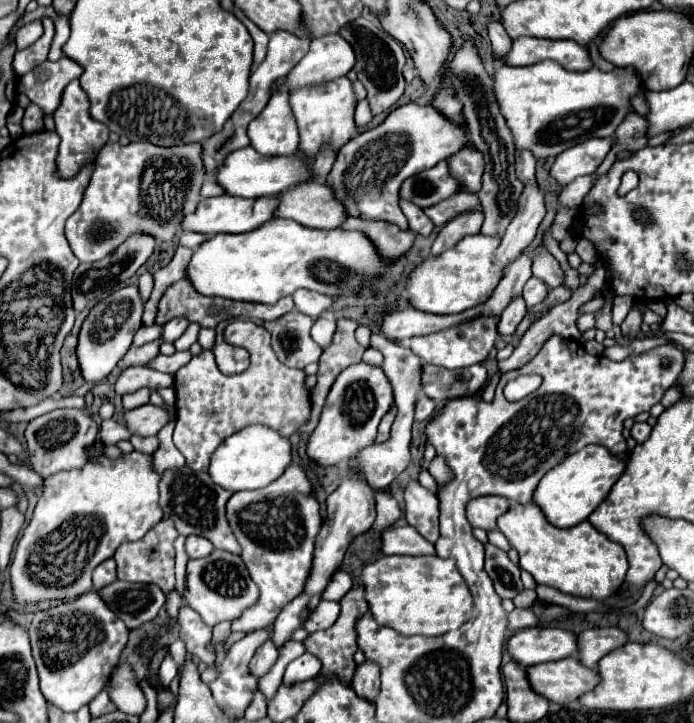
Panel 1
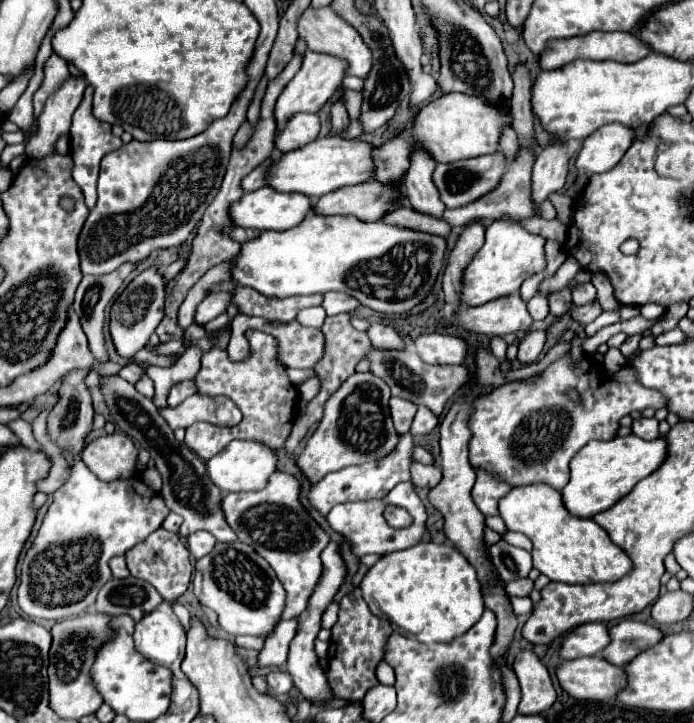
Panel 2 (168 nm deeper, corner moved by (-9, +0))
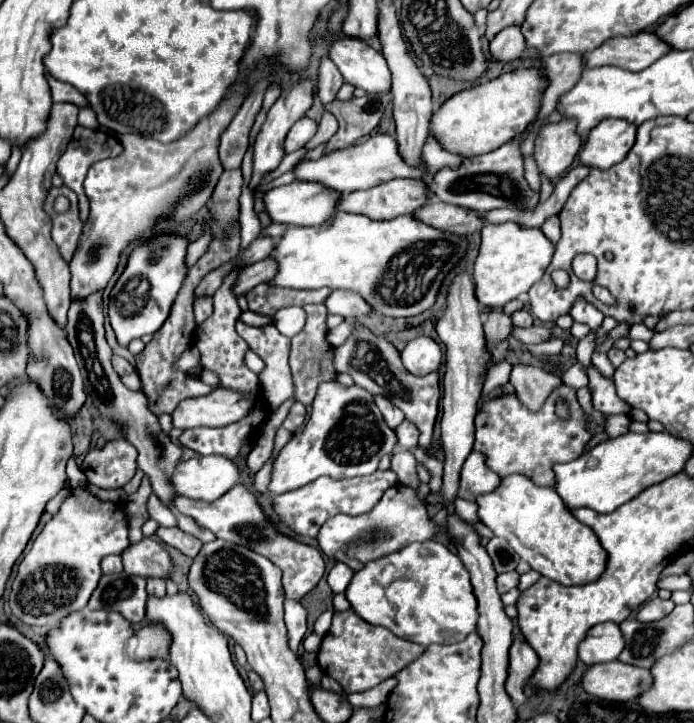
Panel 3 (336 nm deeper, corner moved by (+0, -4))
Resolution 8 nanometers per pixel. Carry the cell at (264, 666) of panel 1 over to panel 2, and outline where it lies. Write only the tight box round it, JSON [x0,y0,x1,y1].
[267,671,293,695]

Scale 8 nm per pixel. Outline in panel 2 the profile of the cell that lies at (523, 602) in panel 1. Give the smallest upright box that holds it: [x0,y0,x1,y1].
[507,579,533,597]

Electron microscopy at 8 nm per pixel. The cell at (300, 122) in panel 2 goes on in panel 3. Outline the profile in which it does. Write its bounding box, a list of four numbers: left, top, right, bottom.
[284,117,318,153]

